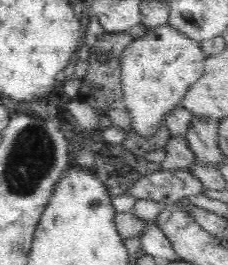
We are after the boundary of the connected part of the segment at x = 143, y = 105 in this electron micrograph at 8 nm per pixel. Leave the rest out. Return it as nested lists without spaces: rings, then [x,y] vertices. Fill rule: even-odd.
[[[168,24],[147,29],[145,36],[136,38],[121,57],[122,101],[126,104],[130,129],[142,141],[160,137],[167,117],[183,107],[182,100],[189,89],[202,77],[207,55],[199,42],[182,37]]]

